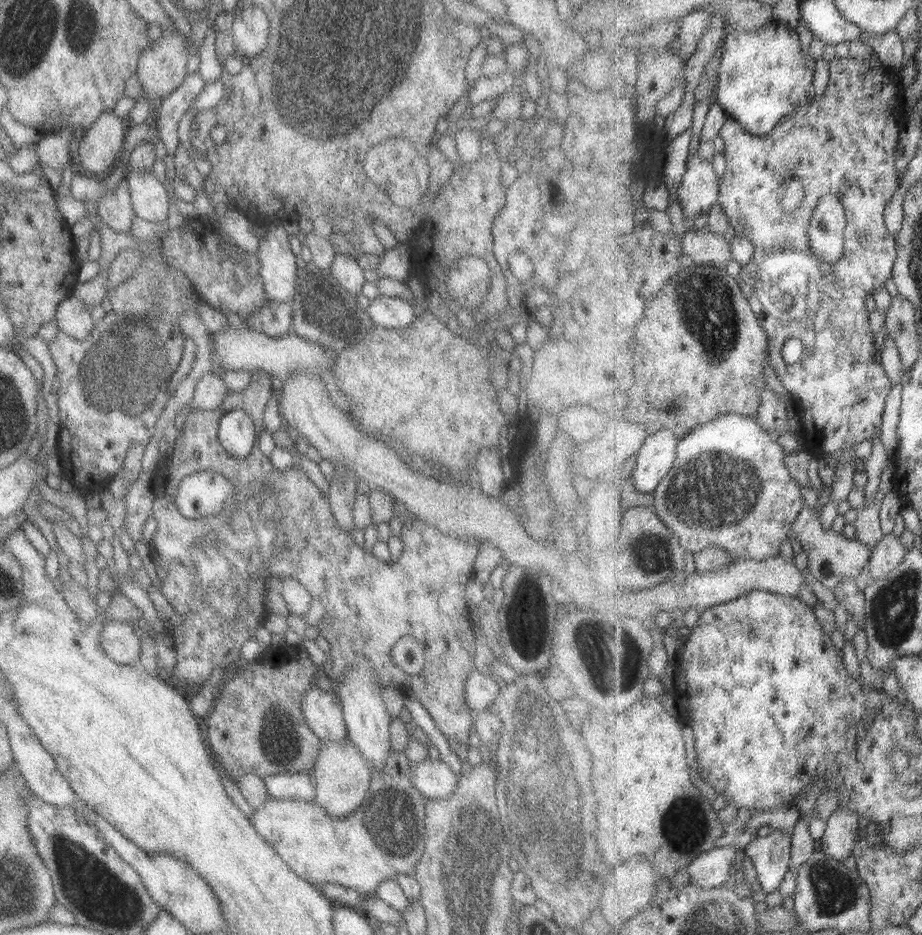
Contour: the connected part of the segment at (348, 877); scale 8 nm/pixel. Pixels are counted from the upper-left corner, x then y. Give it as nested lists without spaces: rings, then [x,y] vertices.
[[[268,798],[252,813],[250,823],[265,844],[281,856],[295,876],[301,876],[313,886],[327,882],[356,890],[363,896],[372,895],[382,880],[394,880],[398,874],[410,875],[420,859],[417,852],[409,856],[389,856],[382,848],[377,848],[361,822],[363,810],[359,807],[344,817],[329,818],[311,802]]]

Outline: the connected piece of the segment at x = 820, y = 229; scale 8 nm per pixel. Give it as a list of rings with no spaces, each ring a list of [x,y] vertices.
[[[829,194],[820,201],[809,228],[812,248],[821,260],[837,261],[845,251],[845,230],[848,226],[841,200]]]

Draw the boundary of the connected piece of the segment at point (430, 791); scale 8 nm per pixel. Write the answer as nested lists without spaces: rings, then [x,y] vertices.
[[[425,757],[421,763],[414,764],[409,761],[408,765],[411,784],[420,796],[433,800],[445,798],[453,792],[457,777],[443,761]]]

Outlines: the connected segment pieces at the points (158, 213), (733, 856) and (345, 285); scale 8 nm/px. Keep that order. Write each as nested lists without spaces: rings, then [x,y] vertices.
[[[143,171],[128,172],[125,182],[128,184],[130,204],[135,217],[157,224],[166,221],[170,191],[165,191],[150,173]]]
[[[733,845],[715,847],[685,865],[683,870],[690,875],[693,885],[707,888],[723,887],[725,880],[731,878],[734,863],[744,854],[745,849],[737,850]]]
[[[351,253],[335,254],[330,264],[330,275],[340,286],[342,292],[353,296],[359,295],[365,280],[364,271],[355,262],[356,256]]]

